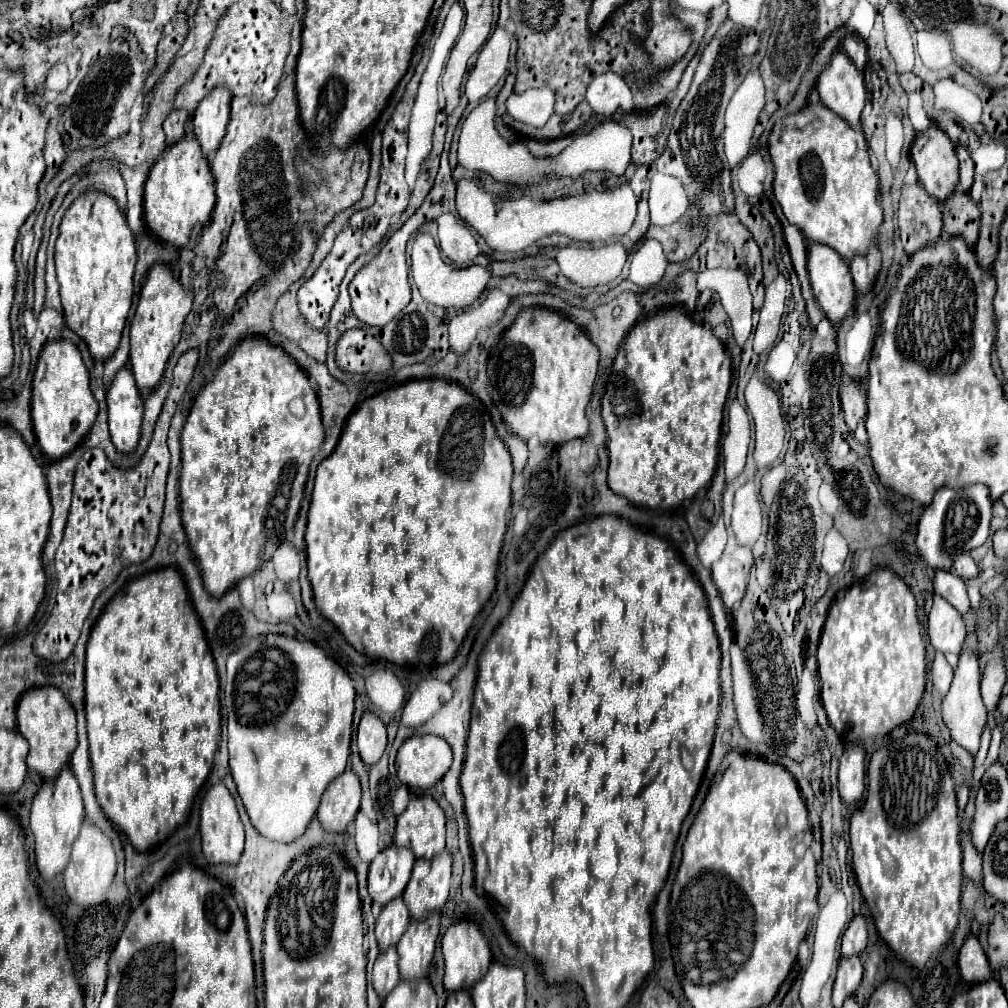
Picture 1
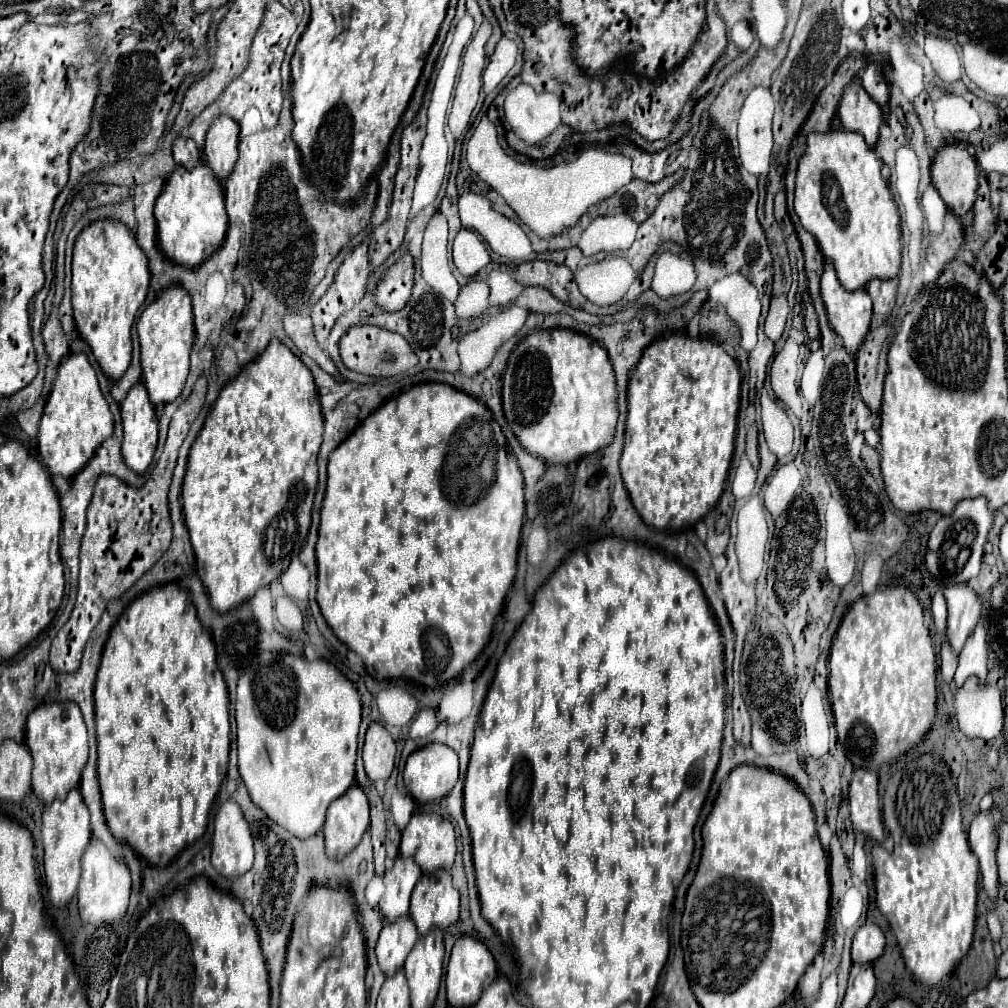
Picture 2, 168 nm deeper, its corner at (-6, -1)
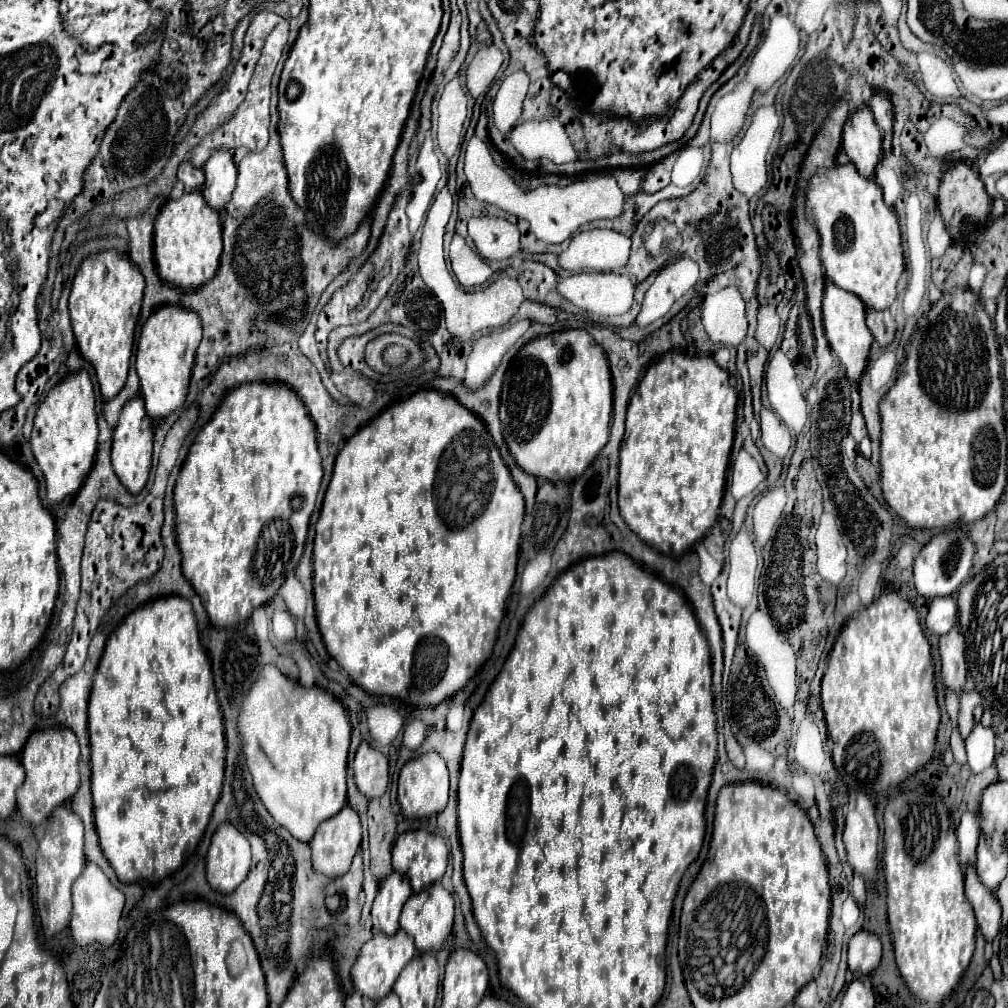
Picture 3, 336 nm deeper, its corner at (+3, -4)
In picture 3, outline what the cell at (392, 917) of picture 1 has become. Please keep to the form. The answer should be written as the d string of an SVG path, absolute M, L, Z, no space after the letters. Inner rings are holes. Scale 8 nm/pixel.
M399 930L397 936L381 936L381 932L375 932L373 938L361 948L361 952L351 968L353 988L375 1002L383 1000L391 992L401 970L413 960L415 954L417 954L417 948L413 944L413 938L409 938L403 930Z

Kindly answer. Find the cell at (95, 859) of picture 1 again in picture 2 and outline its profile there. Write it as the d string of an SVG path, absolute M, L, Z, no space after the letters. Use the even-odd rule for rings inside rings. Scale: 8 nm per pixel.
M92 837L90 845L82 853L80 865L82 865L82 875L80 875L80 883L78 883L80 917L86 923L94 923L94 925L122 919L126 913L126 907L128 907L128 897L130 897L130 871L124 865L124 861L120 857L114 857L106 849L106 845L102 845L102 841Z

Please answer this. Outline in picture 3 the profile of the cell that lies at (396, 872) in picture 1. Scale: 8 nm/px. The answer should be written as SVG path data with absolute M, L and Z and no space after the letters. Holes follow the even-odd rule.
M399 872L389 874L387 880L379 886L379 892L373 902L373 910L371 910L373 930L393 936L399 930L399 916L401 916L403 904L411 894L413 890L407 876Z

